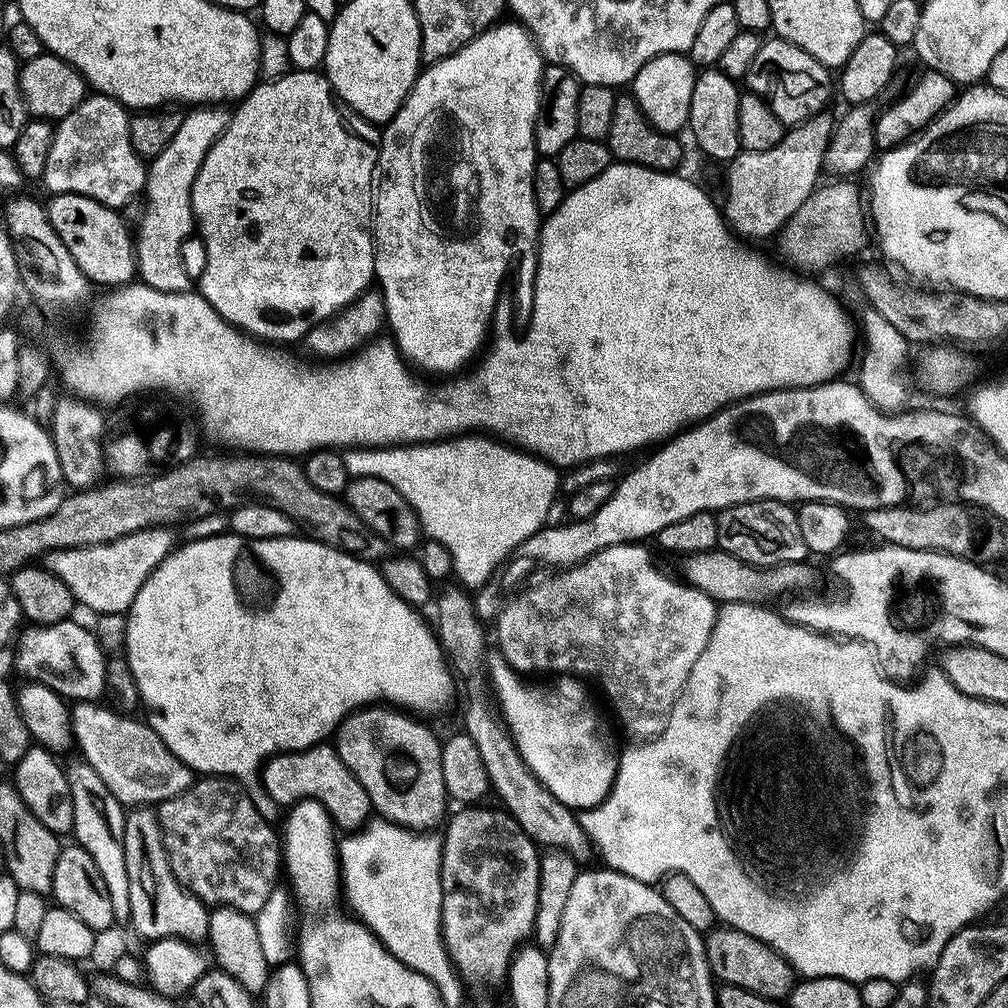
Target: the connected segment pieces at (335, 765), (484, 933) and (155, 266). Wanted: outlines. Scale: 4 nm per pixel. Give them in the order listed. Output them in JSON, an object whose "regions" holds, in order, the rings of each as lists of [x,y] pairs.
{"regions":[[[[327,743],[317,744],[305,752],[285,752],[272,757],[264,766],[262,773],[266,794],[281,809],[291,809],[293,804],[300,804],[304,800],[318,802],[330,814],[333,824],[344,834],[355,834],[373,819],[374,809],[370,802],[370,794],[354,778],[354,774],[342,762],[335,747]]],[[[468,806],[447,821],[448,833],[443,833],[442,862],[442,930],[444,944],[460,979],[469,989],[496,988],[507,985],[508,972],[516,953],[533,939],[538,918],[541,849],[518,826],[514,817],[489,806]]],[[[212,106],[189,111],[182,122],[182,130],[178,130],[174,137],[174,142],[170,142],[170,146],[166,146],[166,150],[162,150],[162,154],[151,161],[146,189],[148,205],[144,208],[140,232],[138,228],[134,243],[139,279],[154,290],[166,294],[193,291],[194,276],[188,273],[184,247],[197,231],[196,215],[192,209],[194,182],[198,182],[198,170],[202,170],[202,162],[206,162],[206,154],[210,154],[210,150],[227,130],[229,119],[227,111],[217,110]]]]}

